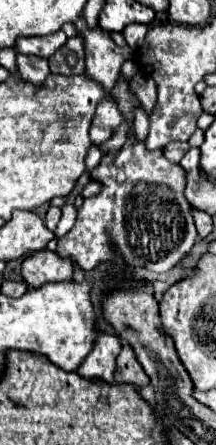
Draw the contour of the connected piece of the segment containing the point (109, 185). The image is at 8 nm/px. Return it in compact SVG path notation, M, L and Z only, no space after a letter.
M130 137L120 153L102 157L98 169L90 171L90 179L98 181L102 189L98 195L84 199L82 207L78 209L76 225L68 235L58 239L56 253L60 257L70 257L84 271L92 271L100 263L110 263L116 257L122 257L128 267L144 267L154 273L164 273L178 265L186 255L190 255L198 233L190 213L190 205L184 197L186 173L180 165L170 163L162 155L162 151L148 151L144 143L136 143Z

